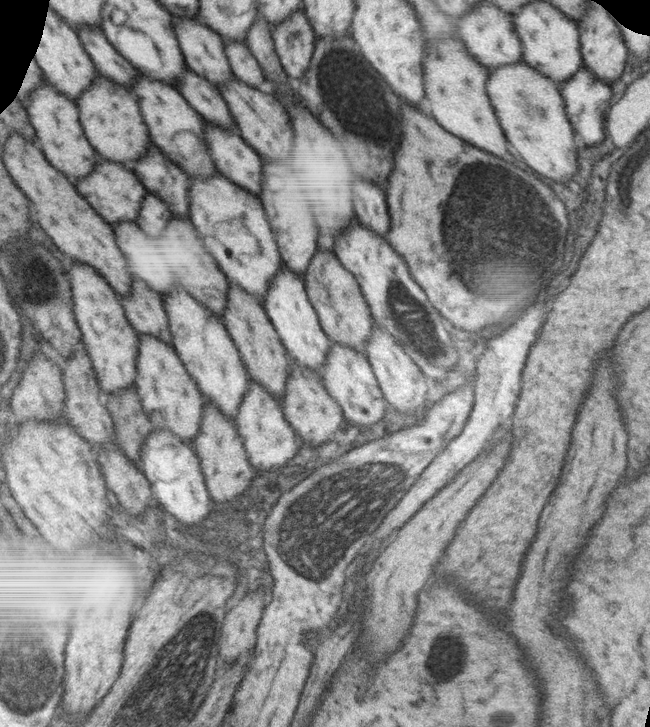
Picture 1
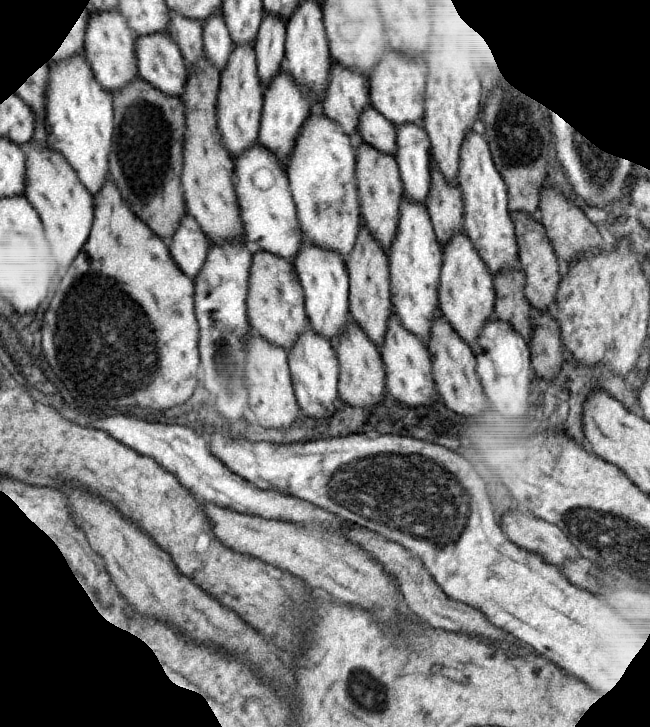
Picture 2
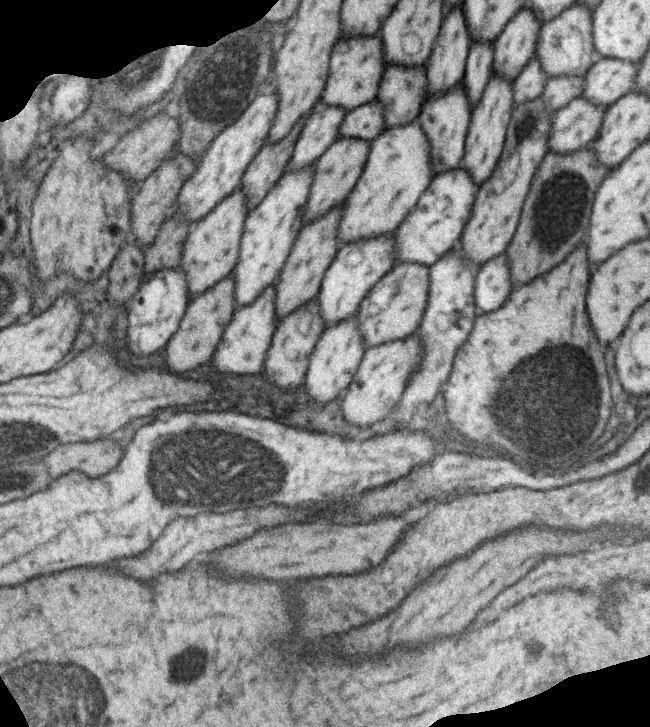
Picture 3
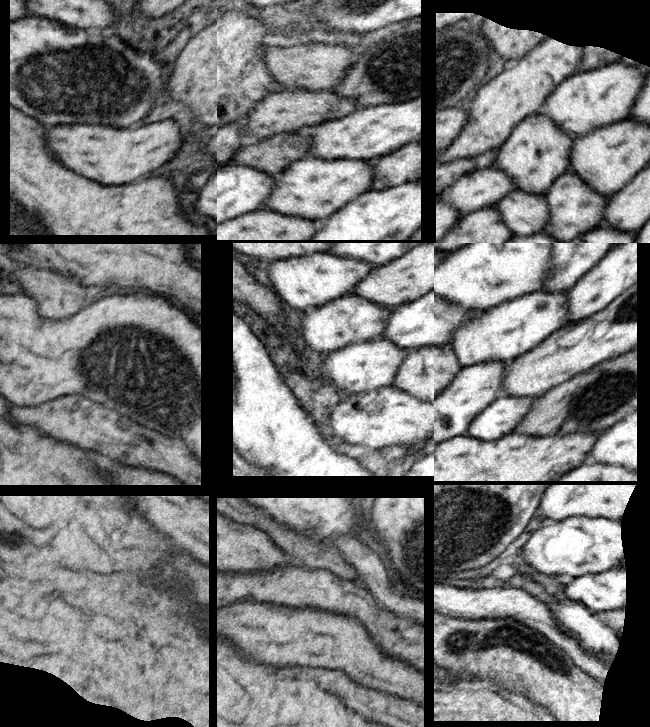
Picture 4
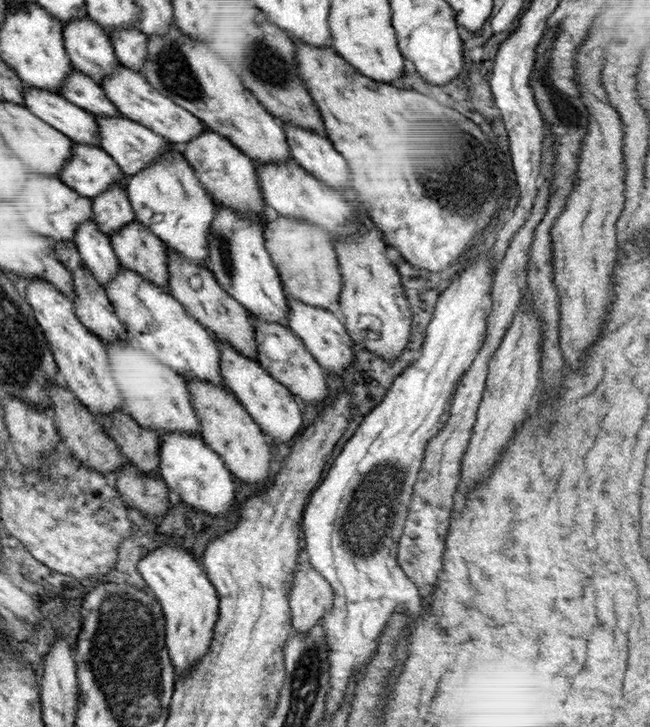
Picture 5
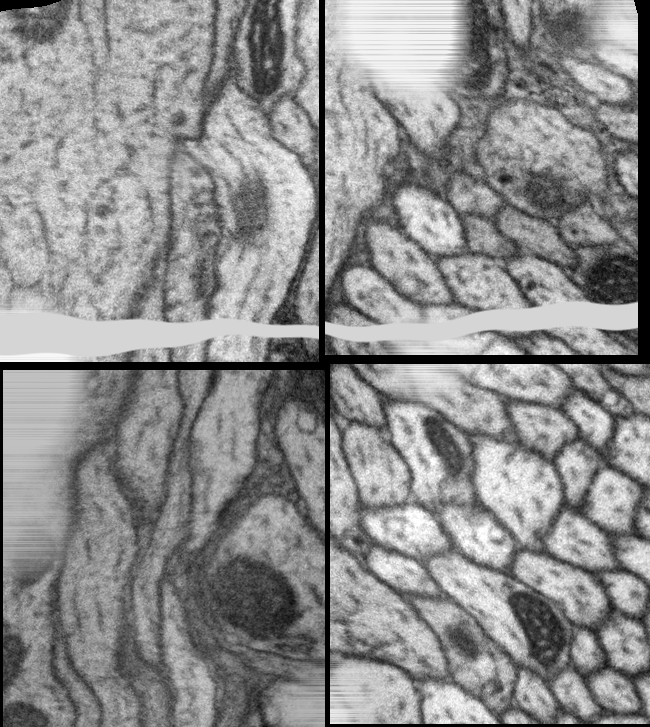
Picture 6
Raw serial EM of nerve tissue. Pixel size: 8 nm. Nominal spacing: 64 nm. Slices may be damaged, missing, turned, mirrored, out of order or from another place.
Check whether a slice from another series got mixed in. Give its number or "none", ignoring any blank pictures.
none

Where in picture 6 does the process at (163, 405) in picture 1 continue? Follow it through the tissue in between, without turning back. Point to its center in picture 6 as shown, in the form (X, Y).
(479, 282)

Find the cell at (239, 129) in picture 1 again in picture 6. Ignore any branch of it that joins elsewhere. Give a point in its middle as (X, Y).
(580, 597)

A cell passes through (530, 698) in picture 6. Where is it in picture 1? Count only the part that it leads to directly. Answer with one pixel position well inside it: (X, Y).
(295, 42)

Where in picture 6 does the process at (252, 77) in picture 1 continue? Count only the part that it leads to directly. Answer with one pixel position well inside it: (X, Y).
(585, 654)

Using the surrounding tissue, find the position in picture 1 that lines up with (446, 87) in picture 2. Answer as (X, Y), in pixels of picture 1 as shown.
(68, 207)

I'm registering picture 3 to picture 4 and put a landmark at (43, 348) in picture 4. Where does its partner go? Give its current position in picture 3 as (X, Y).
(124, 498)

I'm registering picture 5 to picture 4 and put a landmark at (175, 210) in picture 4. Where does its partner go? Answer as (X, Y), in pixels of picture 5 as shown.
(238, 540)

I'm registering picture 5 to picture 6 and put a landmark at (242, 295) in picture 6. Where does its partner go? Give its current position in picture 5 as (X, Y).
(404, 426)

